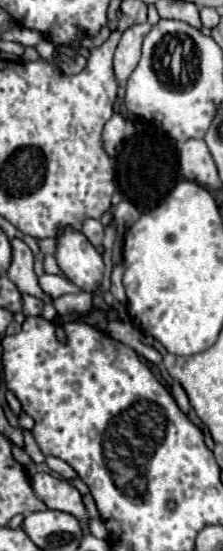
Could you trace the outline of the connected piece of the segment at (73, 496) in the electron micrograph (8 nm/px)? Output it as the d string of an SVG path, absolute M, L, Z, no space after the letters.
M36 473L34 477L30 477L30 485L32 485L36 497L40 501L44 501L48 509L74 515L82 525L82 533L84 535L90 533L88 513L86 513L86 507L84 507L82 497L76 487L72 487L68 481L56 479L48 473Z

